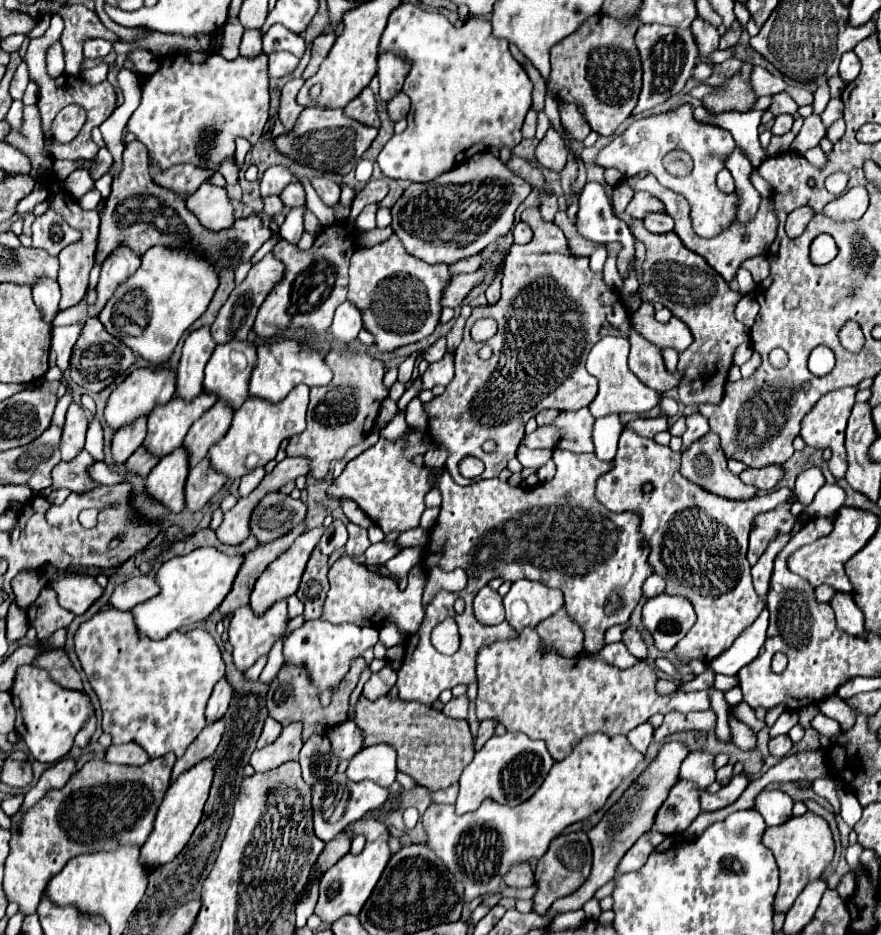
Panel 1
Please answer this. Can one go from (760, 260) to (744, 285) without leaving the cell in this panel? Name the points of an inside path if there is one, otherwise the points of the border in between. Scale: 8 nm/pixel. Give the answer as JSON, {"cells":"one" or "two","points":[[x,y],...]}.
{"cells":"two","points":[[741,267],[749,271],[749,273],[753,276],[754,282],[757,285]]}

